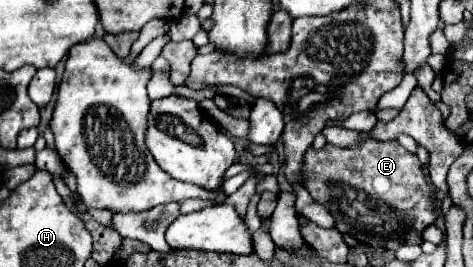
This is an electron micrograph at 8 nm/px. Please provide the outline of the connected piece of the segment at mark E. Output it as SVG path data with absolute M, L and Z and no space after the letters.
M367 138L355 148L331 144L325 144L321 150L309 148L299 172L301 184L309 194L317 202L329 206L337 220L335 228L343 234L351 234L355 240L397 250L403 240L421 242L421 230L437 218L419 158L407 152L397 140L377 142Z

